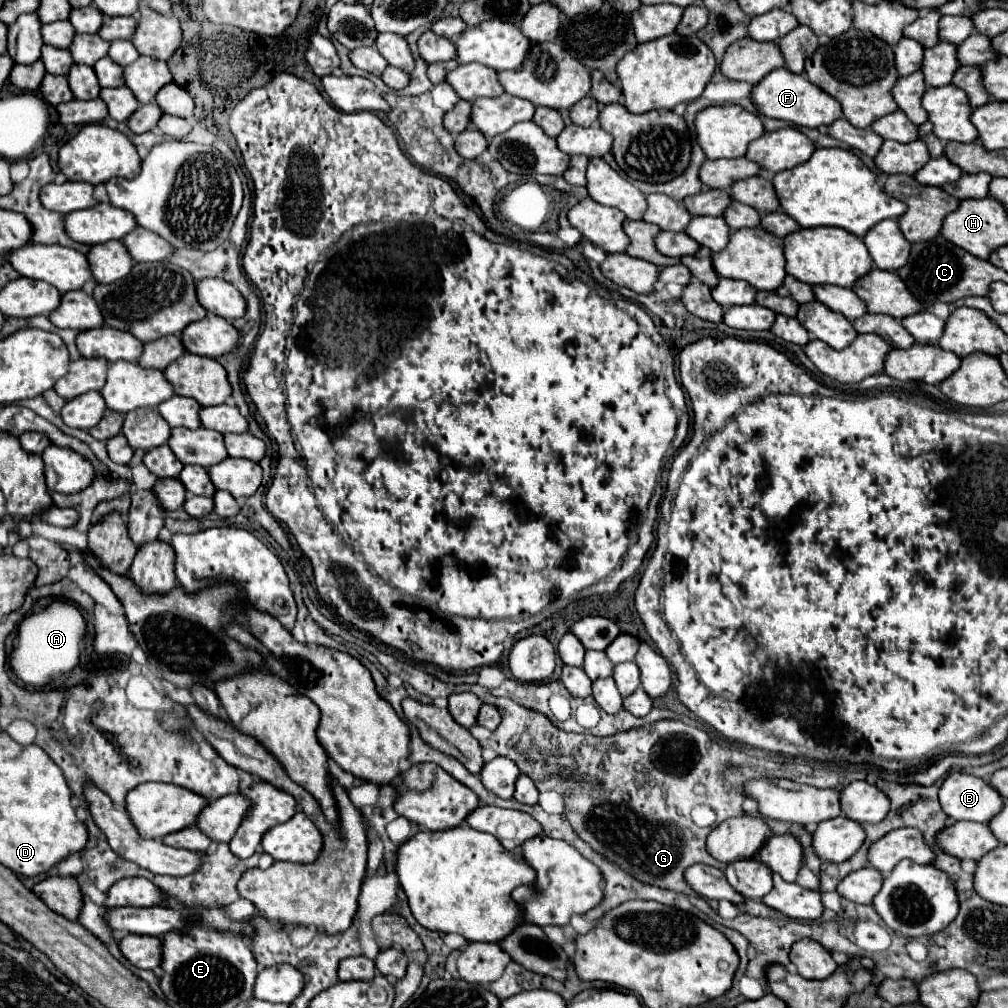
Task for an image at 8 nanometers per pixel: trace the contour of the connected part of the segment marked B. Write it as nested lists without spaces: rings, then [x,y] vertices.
[[[950,773],[940,787],[940,805],[946,815],[954,813],[956,821],[966,819],[966,821],[990,823],[990,819],[998,815],[1000,809],[1004,807],[1004,799],[996,789],[992,789],[992,785],[986,779],[980,779],[968,773]]]

